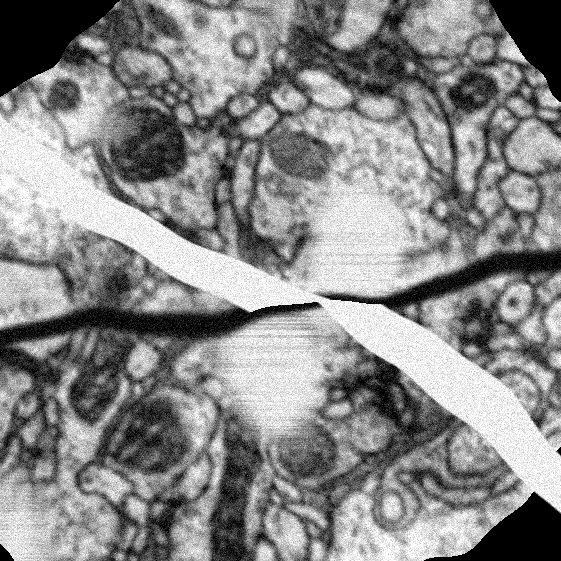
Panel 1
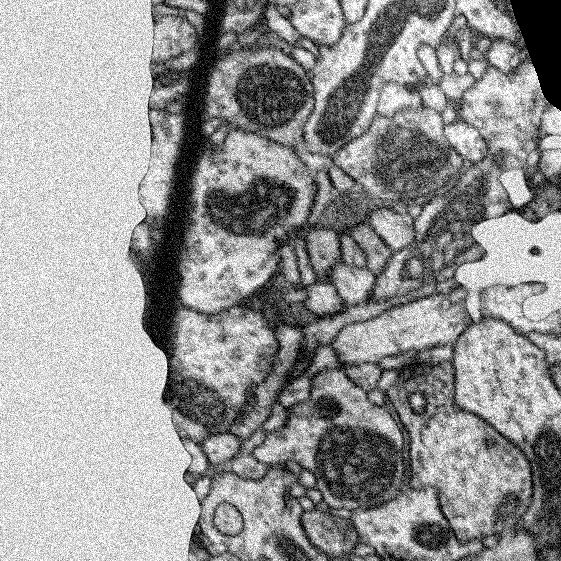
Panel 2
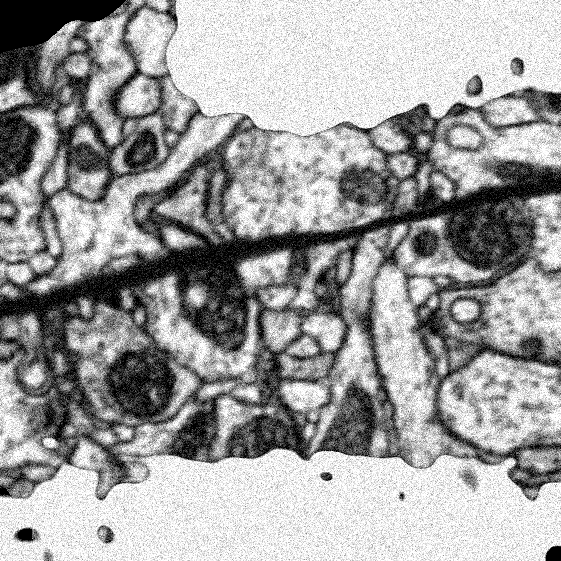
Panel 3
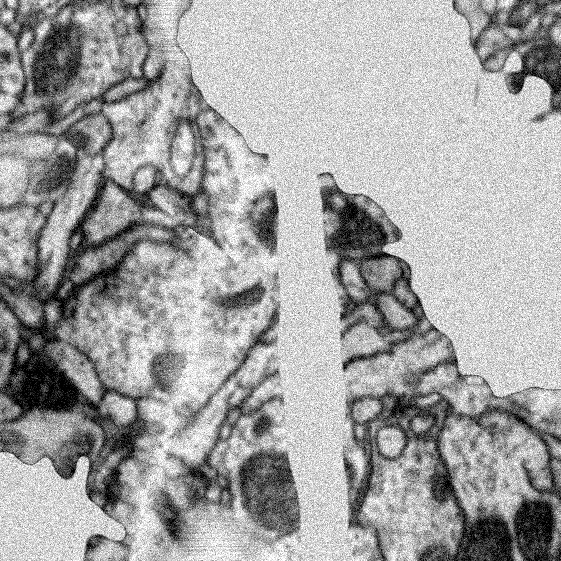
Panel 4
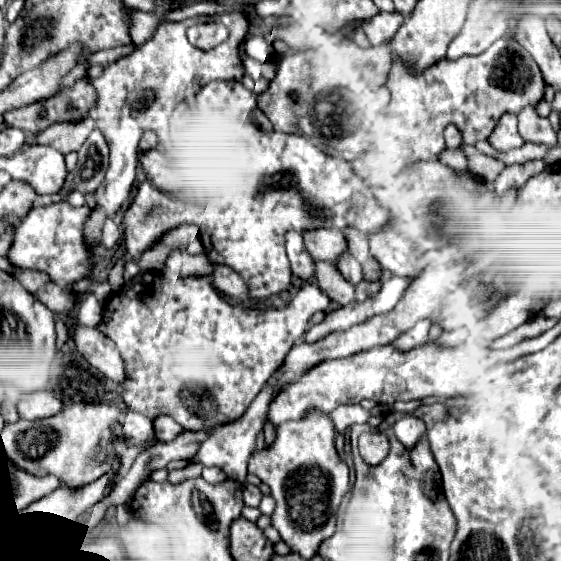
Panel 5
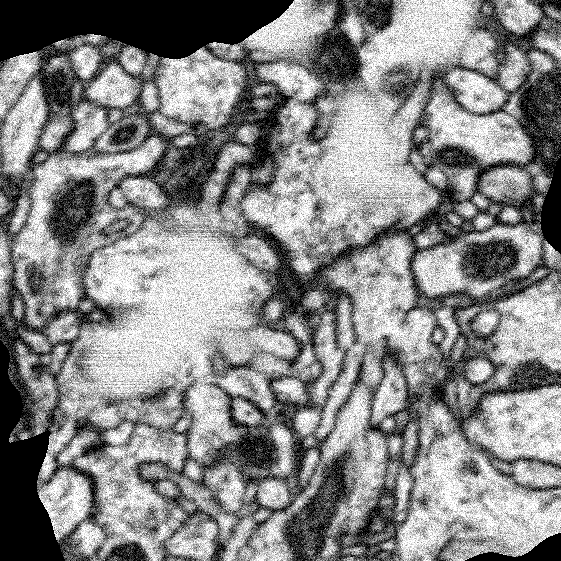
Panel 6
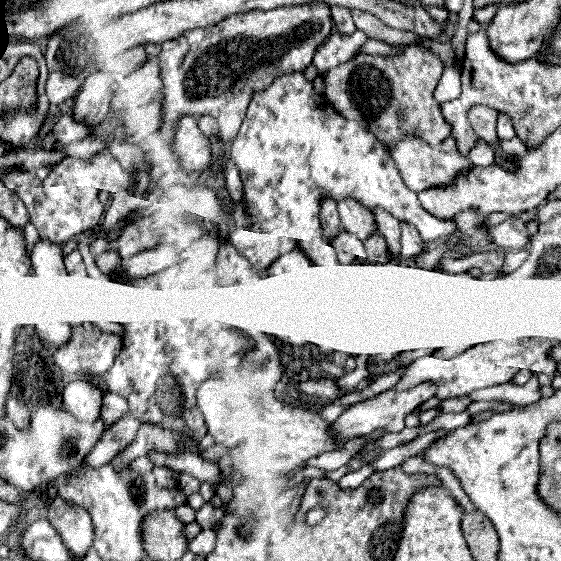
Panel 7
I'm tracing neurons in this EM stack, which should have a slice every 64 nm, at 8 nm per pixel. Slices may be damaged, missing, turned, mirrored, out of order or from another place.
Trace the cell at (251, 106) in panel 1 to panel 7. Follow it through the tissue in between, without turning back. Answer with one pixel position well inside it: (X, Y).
(166, 479)

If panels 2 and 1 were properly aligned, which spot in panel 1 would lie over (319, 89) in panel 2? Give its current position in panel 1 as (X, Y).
(267, 470)

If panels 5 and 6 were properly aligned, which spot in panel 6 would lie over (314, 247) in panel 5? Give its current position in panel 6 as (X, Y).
(244, 338)

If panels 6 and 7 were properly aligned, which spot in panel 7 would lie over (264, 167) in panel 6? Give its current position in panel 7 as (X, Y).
(142, 259)

